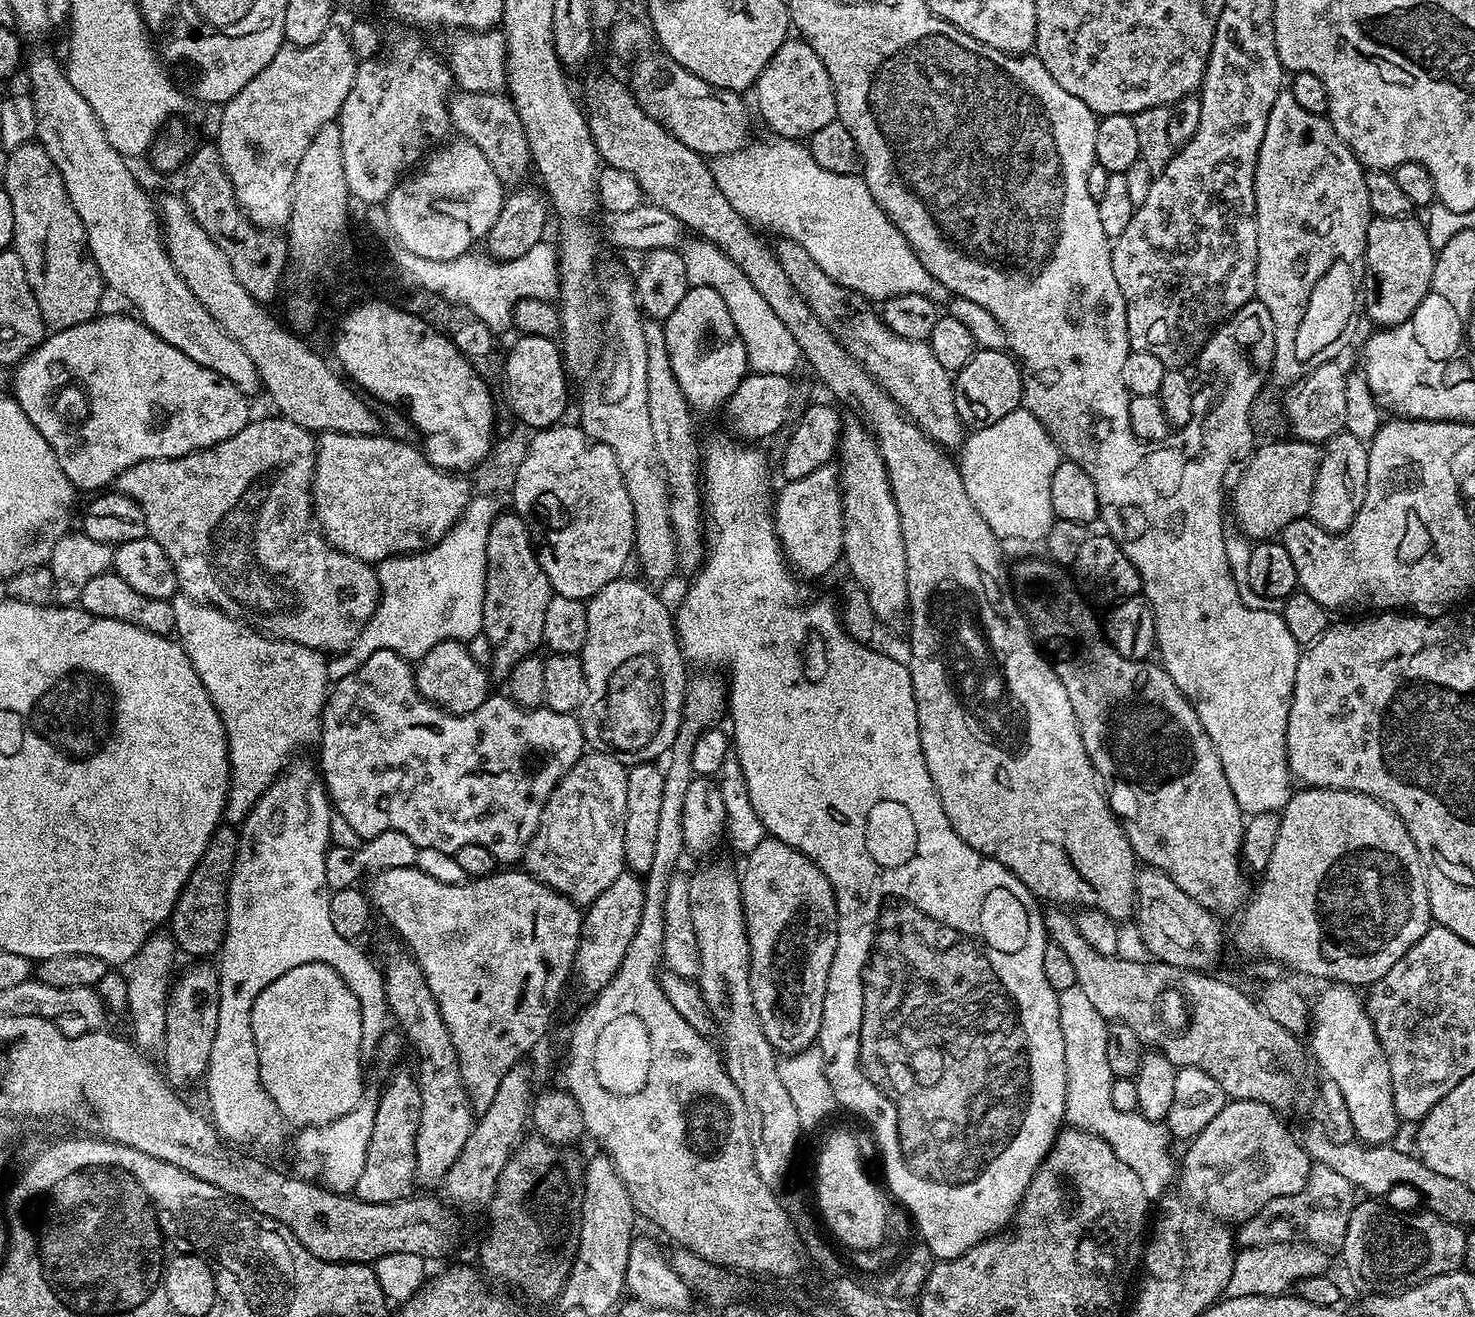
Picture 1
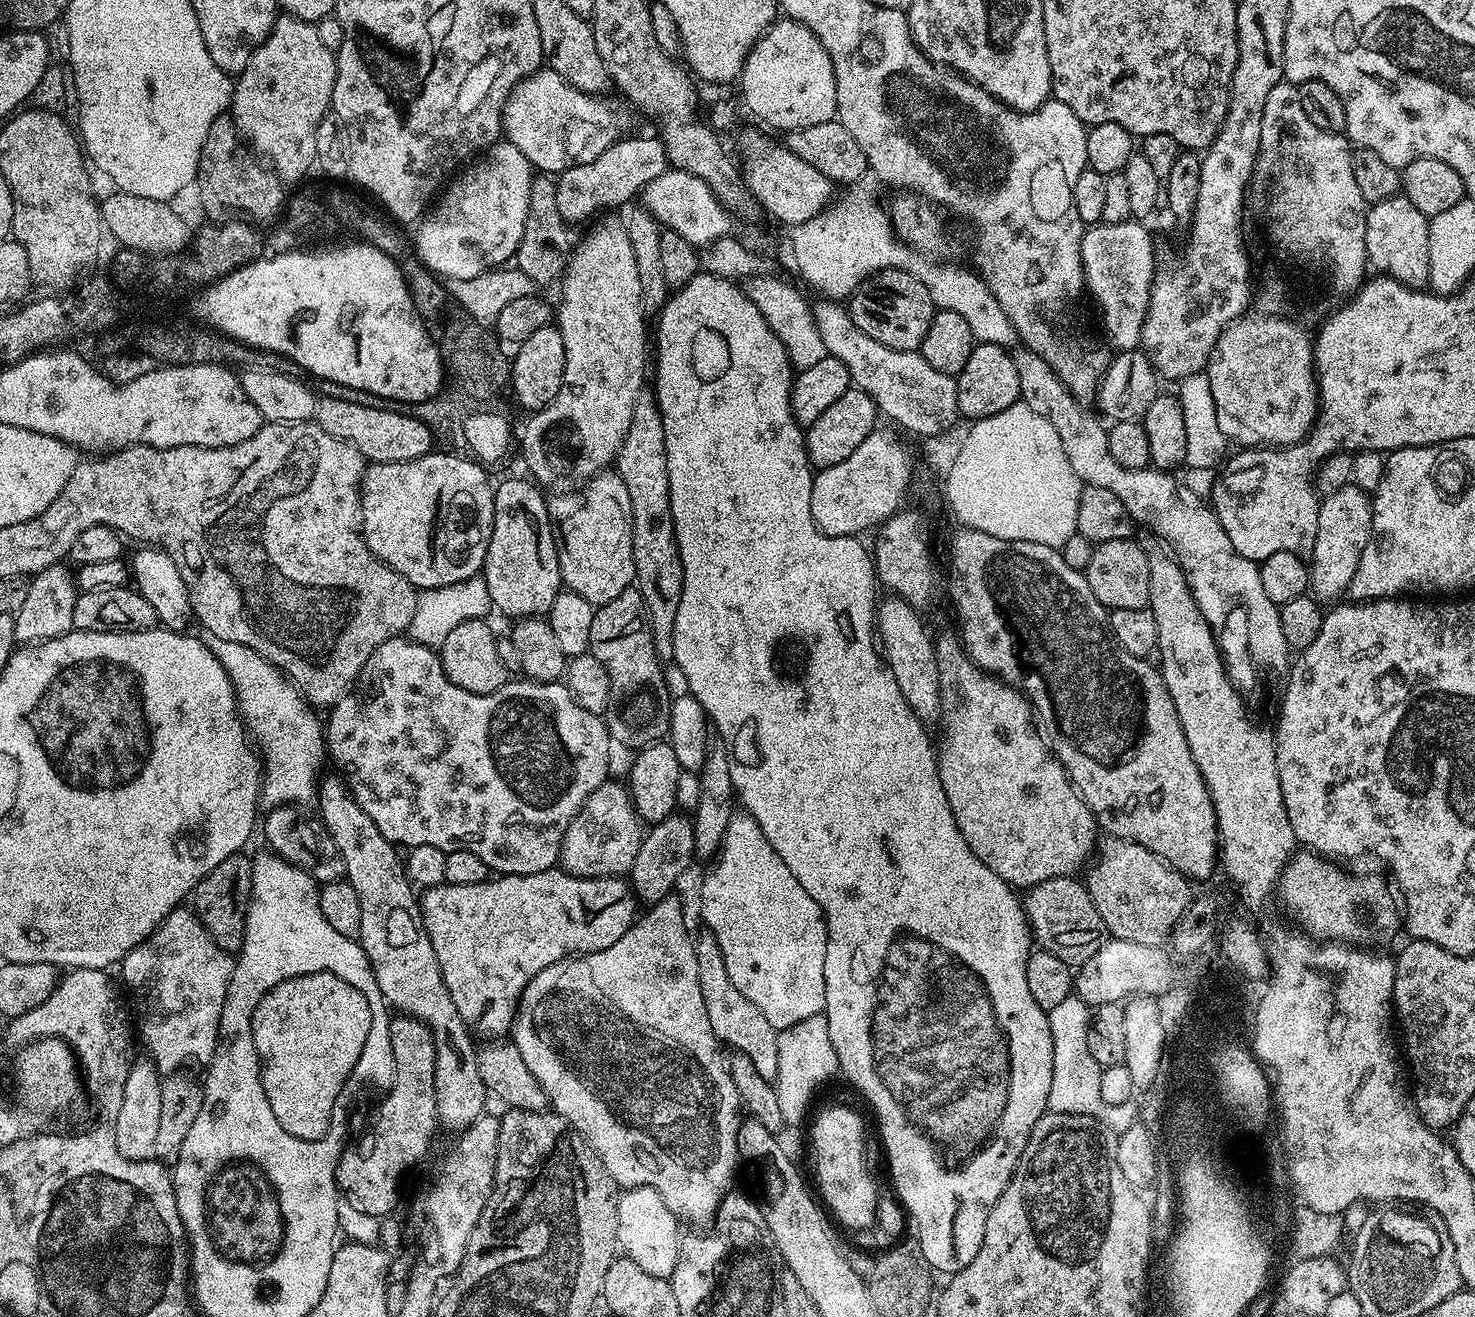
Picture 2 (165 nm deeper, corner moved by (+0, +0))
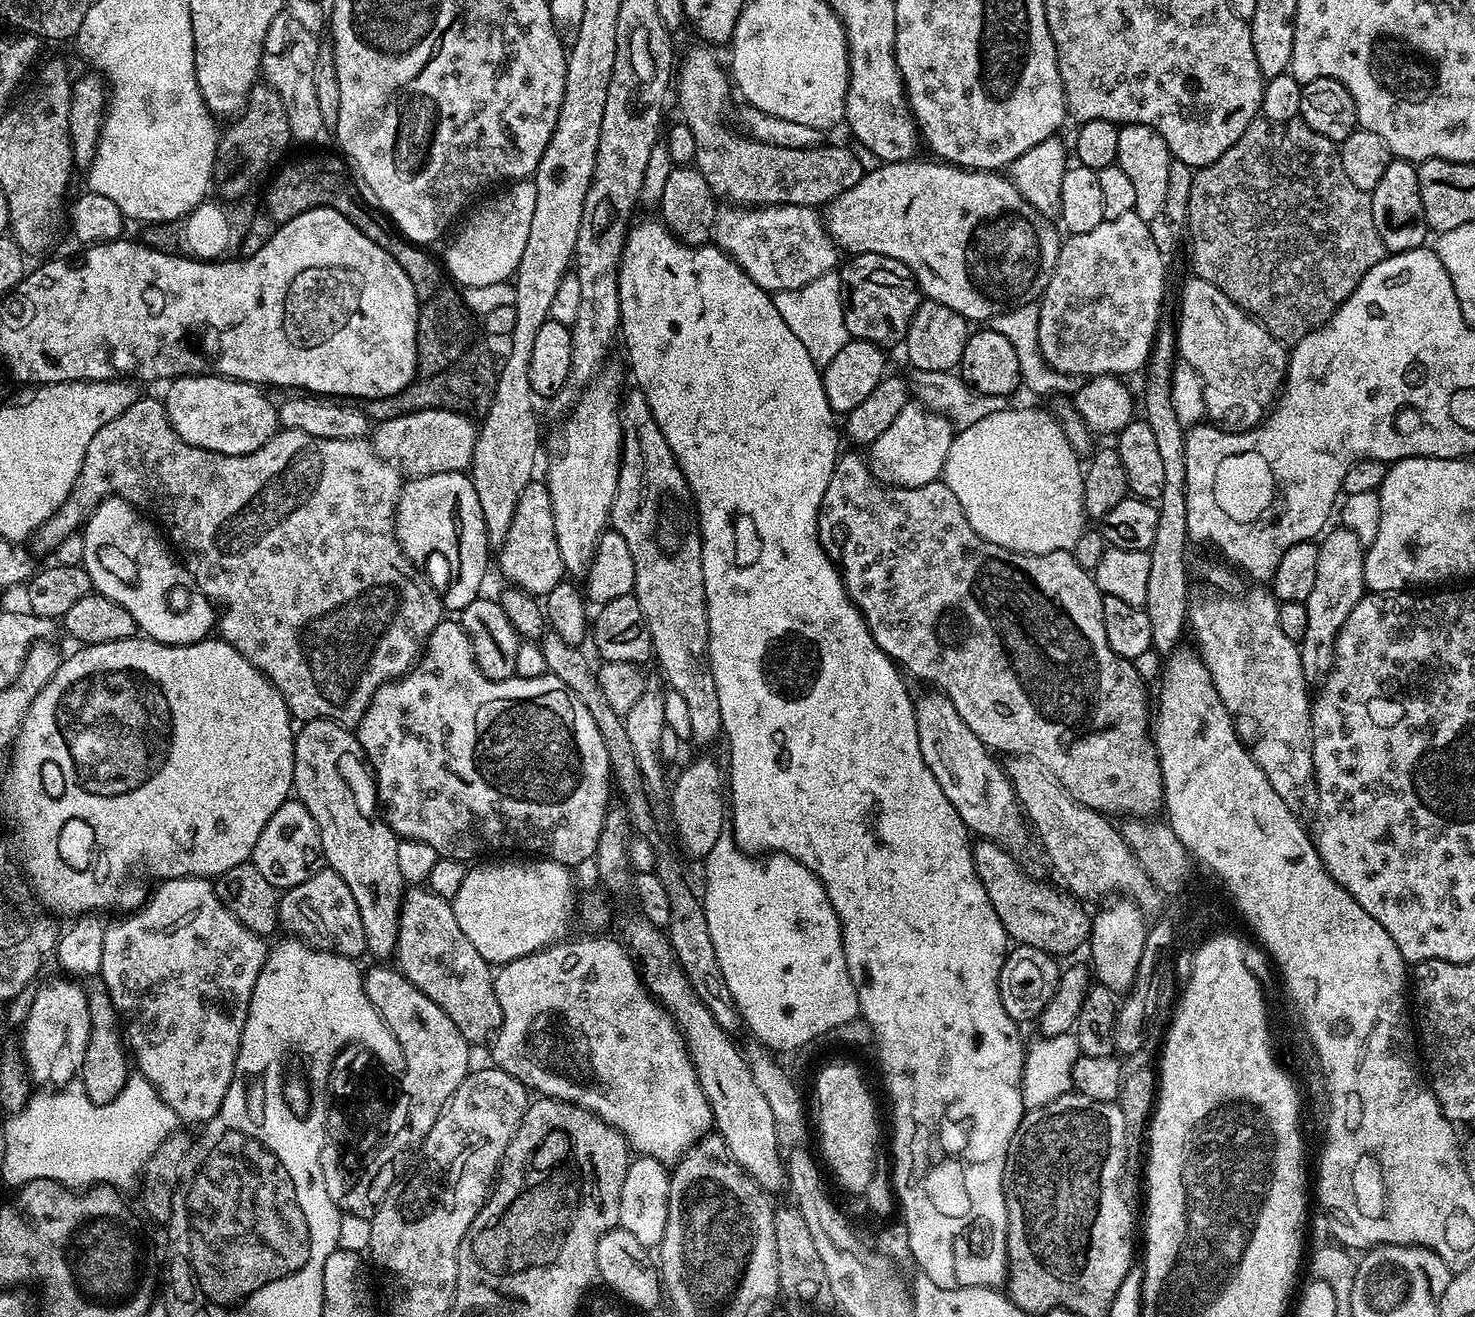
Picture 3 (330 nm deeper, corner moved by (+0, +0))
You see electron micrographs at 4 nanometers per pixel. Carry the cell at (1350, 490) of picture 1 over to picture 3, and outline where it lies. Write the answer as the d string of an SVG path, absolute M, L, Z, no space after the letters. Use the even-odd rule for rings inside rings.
M1334 528L1318 544L1318 574L1314 574L1314 590L1310 590L1310 598L1306 602L1306 634L1298 641L1302 670L1308 682L1320 682L1327 677L1336 655L1336 635L1340 633L1350 610L1354 610L1354 606L1366 595L1365 545L1348 528Z

